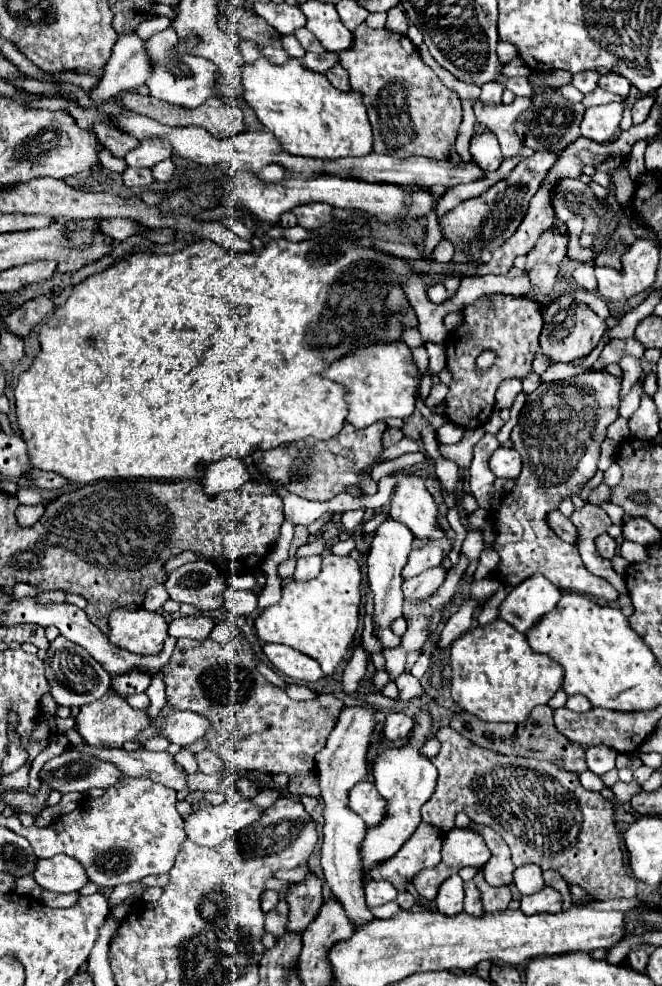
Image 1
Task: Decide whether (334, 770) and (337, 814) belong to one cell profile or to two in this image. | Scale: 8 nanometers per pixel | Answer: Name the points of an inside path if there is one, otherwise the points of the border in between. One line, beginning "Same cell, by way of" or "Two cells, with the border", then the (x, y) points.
Same cell, by way of (328, 792)

